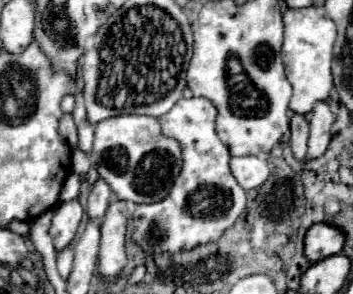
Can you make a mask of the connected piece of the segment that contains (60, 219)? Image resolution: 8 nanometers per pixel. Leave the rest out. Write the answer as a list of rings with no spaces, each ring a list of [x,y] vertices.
[[[78,199],[74,201],[68,201],[68,203],[62,203],[56,211],[54,211],[54,217],[52,217],[52,225],[50,225],[50,237],[52,237],[52,243],[54,247],[60,251],[64,249],[66,245],[70,245],[70,241],[74,239],[76,235],[76,229],[80,225],[80,219],[82,219],[82,205]]]

